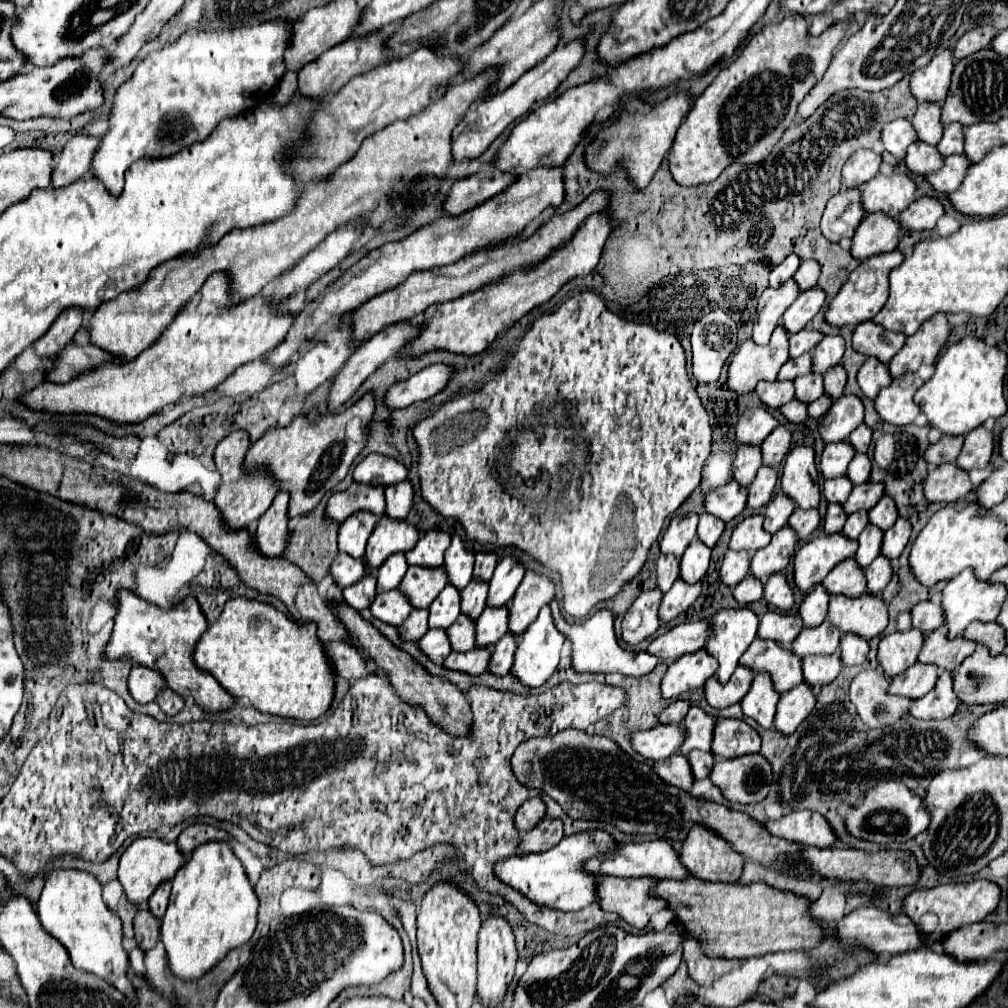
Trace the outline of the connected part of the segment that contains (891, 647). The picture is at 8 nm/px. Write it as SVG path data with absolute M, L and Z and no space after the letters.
M908 629L904 633L896 631L882 637L878 647L878 663L884 669L886 677L904 673L918 661L918 651L922 649L924 633L918 629Z

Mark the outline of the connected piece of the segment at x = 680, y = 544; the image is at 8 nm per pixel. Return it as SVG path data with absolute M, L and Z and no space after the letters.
M688 513L684 517L674 517L660 541L662 553L672 553L676 557L682 557L690 541L696 537L696 525L698 525L698 515Z

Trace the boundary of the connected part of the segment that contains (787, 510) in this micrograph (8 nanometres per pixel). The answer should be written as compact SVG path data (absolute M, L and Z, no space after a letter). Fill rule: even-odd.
M778 493L768 505L766 505L766 521L764 521L764 527L768 533L776 533L780 527L784 527L788 523L788 517L792 515L794 511L794 501L788 499L784 493Z

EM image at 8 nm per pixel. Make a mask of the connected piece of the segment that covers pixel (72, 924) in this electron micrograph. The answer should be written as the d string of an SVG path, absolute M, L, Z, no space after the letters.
M50 869L46 879L44 879L44 889L40 893L40 899L36 903L36 913L40 919L40 925L44 927L46 933L50 933L54 939L58 939L68 951L70 951L70 959L74 963L74 967L84 969L88 973L94 973L96 977L104 979L106 983L118 987L122 993L126 993L130 999L134 999L134 989L130 985L130 979L126 977L128 971L128 953L122 947L122 925L120 925L120 917L116 915L116 911L112 911L104 899L102 899L102 885L98 883L98 879L94 879L94 875L80 871L80 869Z

